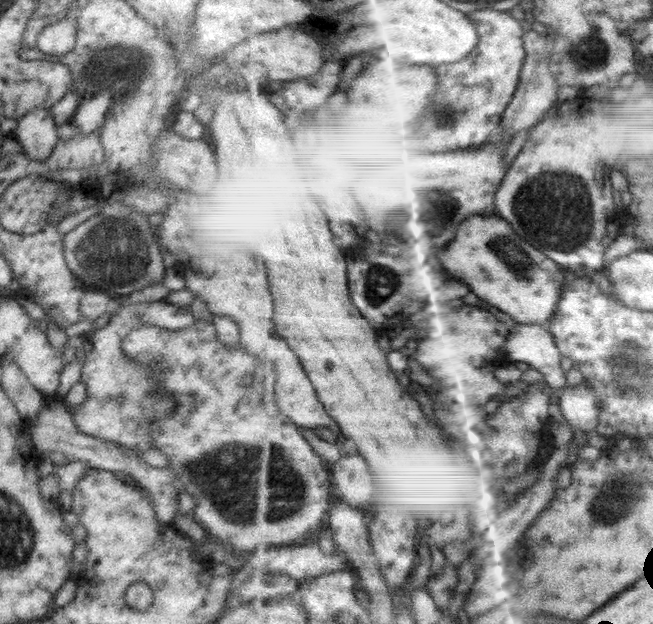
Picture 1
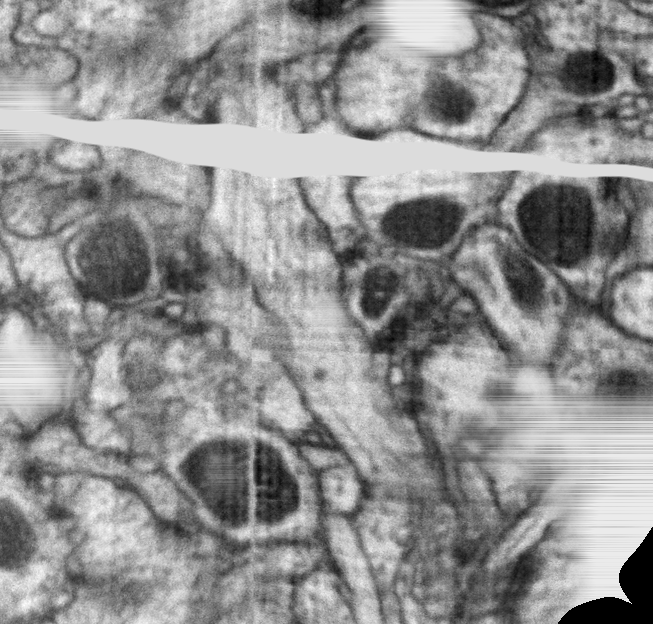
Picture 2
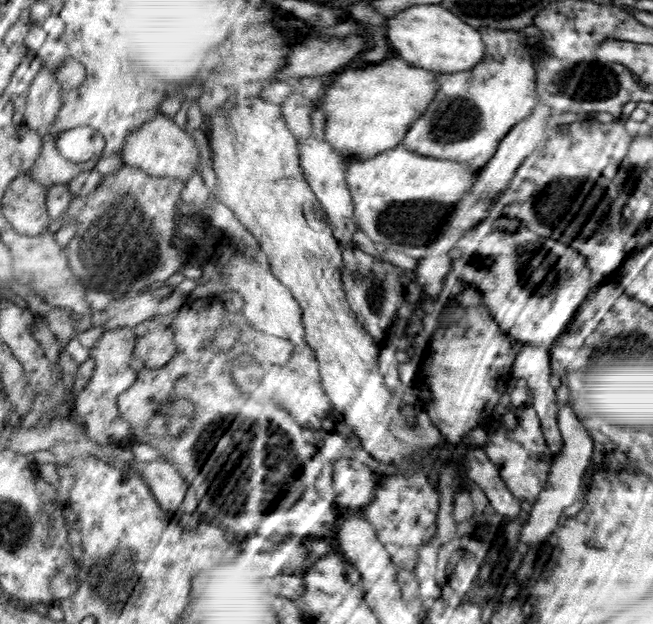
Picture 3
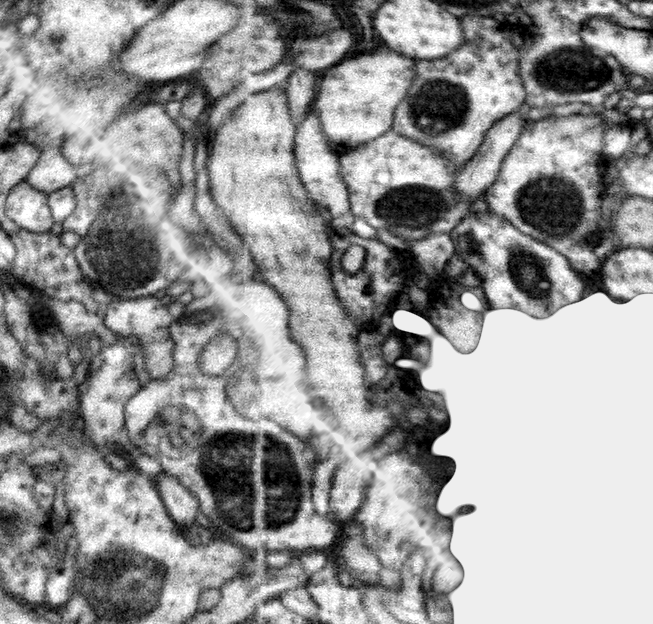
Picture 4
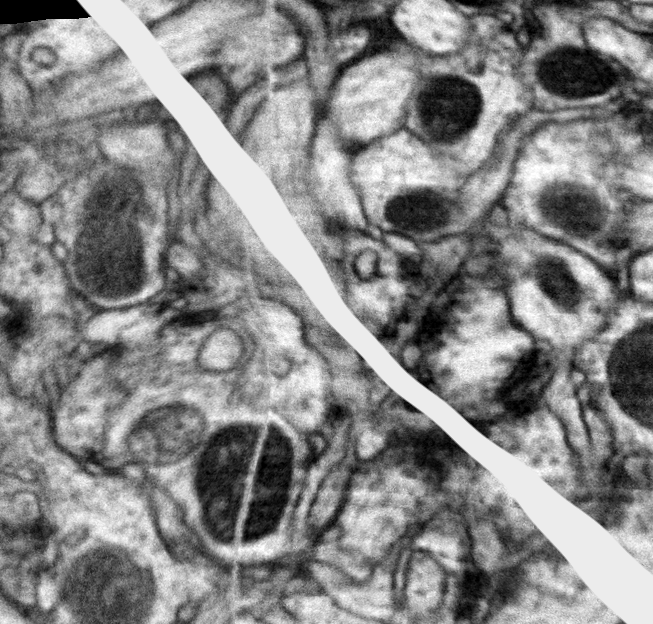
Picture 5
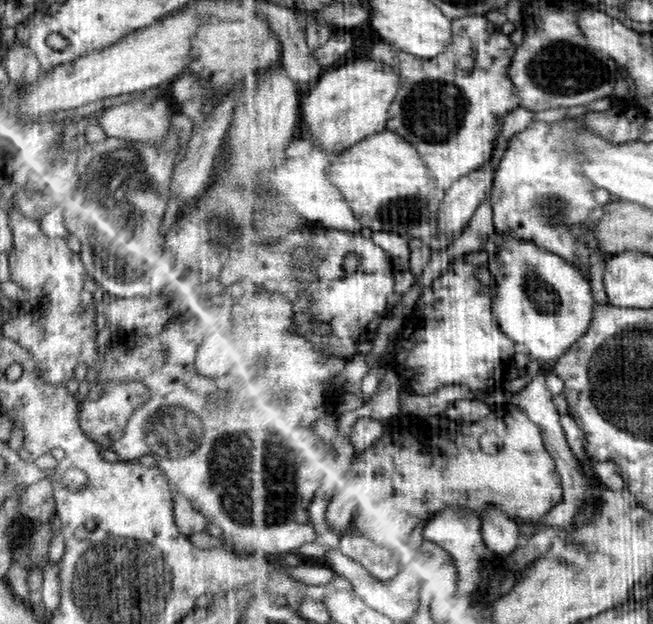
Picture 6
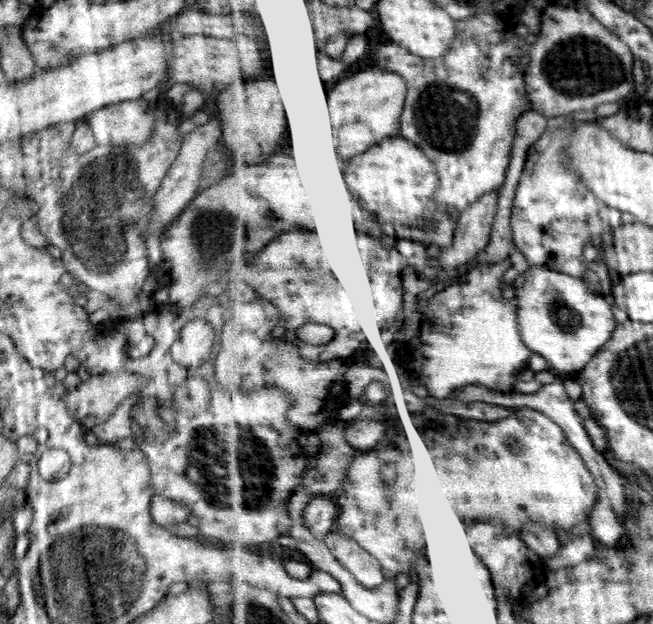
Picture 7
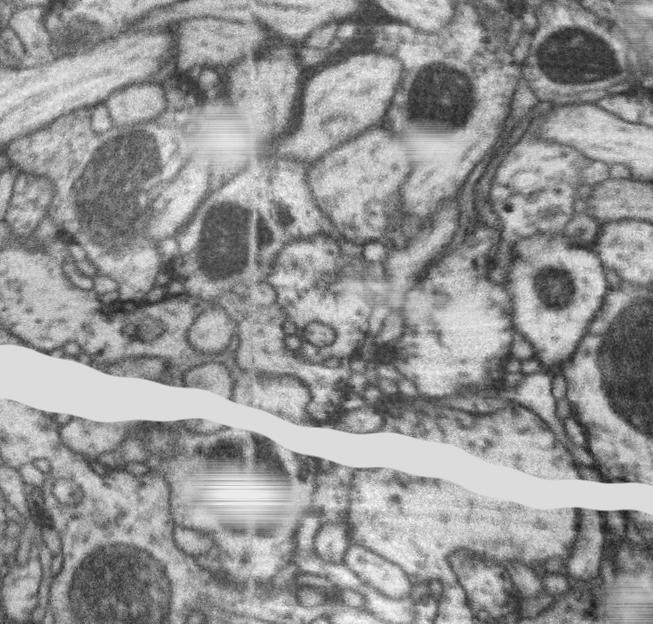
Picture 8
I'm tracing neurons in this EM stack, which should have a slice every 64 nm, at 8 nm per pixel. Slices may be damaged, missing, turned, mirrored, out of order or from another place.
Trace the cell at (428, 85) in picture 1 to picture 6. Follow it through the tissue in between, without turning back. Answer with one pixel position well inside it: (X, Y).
(348, 105)

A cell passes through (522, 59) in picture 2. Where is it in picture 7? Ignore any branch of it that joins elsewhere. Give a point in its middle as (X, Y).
(461, 111)

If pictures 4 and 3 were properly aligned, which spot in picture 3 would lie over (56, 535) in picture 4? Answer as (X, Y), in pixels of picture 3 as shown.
(55, 532)

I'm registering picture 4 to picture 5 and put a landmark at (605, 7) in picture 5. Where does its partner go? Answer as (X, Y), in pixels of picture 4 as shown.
(602, 3)

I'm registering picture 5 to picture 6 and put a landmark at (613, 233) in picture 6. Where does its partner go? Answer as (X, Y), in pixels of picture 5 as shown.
(637, 233)

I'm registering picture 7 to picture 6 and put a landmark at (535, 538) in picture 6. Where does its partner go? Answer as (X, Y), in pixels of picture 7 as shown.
(569, 537)

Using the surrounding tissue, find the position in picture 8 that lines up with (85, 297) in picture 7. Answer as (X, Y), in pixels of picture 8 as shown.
(91, 281)

